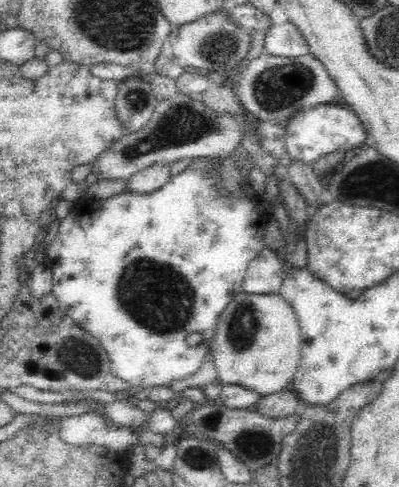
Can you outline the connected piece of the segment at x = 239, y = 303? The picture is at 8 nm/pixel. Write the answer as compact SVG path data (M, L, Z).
M242 290L227 305L216 328L210 353L223 384L247 386L261 397L290 388L300 361L302 340L296 314L278 292L263 296Z

